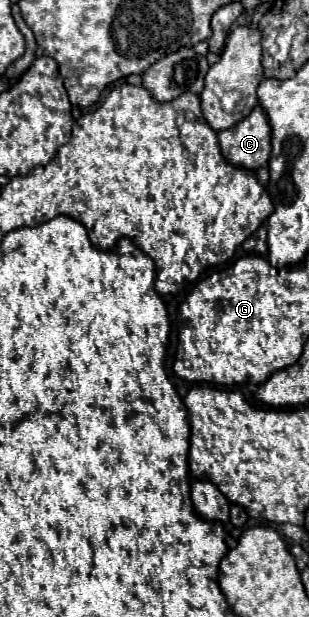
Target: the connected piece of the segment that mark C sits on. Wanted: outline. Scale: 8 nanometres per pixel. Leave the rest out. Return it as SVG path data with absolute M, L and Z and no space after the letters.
M261 106L229 130L219 132L219 144L227 160L235 166L257 170L267 166L271 156L271 126Z

